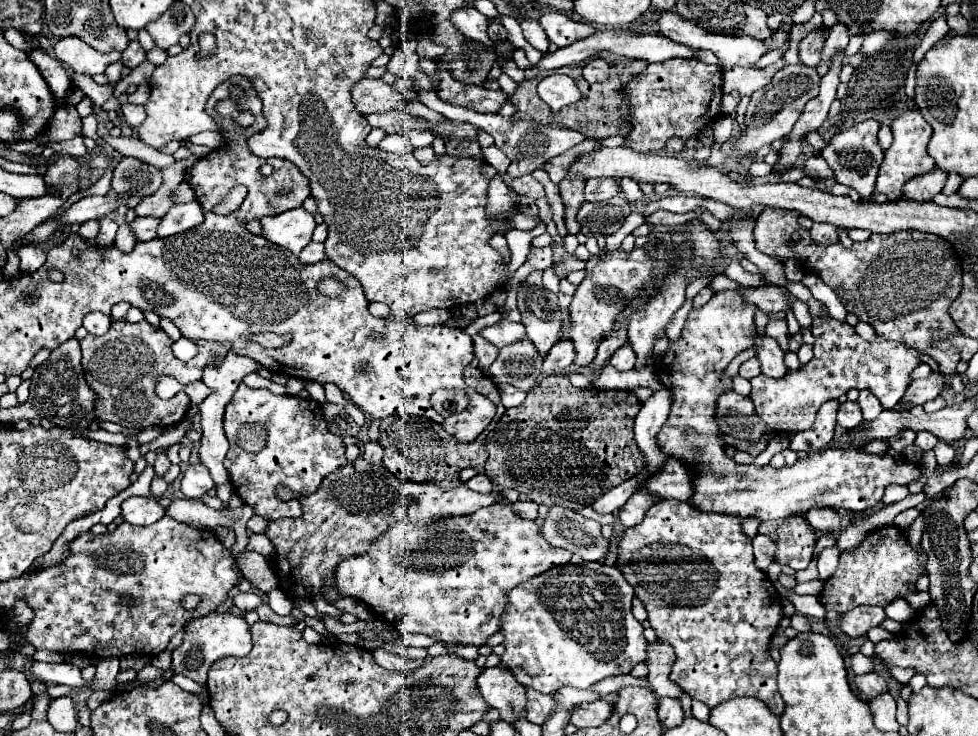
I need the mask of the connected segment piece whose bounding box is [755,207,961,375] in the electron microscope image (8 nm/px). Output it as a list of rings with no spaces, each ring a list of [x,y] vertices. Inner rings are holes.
[[[765,207],[757,217],[755,227],[755,247],[785,263],[787,259],[797,259],[805,271],[815,273],[821,281],[833,291],[841,291],[841,303],[859,321],[869,323],[877,335],[901,341],[913,349],[923,349],[931,355],[943,375],[955,373],[961,355],[957,349],[941,351],[933,349],[933,333],[937,337],[949,337],[949,333],[959,333],[957,325],[949,315],[951,303],[961,293],[961,263],[945,239],[921,231],[897,231],[891,235],[873,233],[863,243],[853,243],[853,247],[843,247],[841,243],[817,245],[809,237],[809,229],[803,229],[799,223],[799,213],[789,209]],[[789,235],[799,235],[799,239],[789,245]]]

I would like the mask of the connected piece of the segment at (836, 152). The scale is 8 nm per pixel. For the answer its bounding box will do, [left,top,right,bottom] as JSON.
[821,119,883,197]

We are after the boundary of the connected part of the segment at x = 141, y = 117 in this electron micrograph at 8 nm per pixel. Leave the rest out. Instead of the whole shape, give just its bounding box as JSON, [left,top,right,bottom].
[121,103,145,127]

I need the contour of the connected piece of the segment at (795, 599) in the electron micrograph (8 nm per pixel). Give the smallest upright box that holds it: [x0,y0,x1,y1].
[781,591,825,619]

